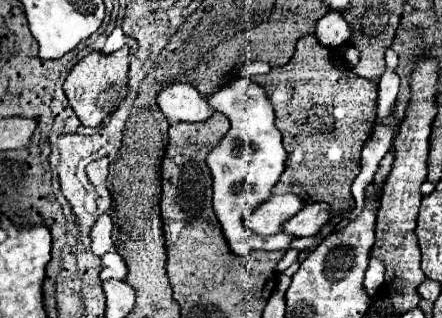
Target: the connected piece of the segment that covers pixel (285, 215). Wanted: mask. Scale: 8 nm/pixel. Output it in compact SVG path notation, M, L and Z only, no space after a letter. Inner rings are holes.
M272 195L248 215L246 225L258 235L276 235L282 231L284 223L302 209L302 205L298 195Z

